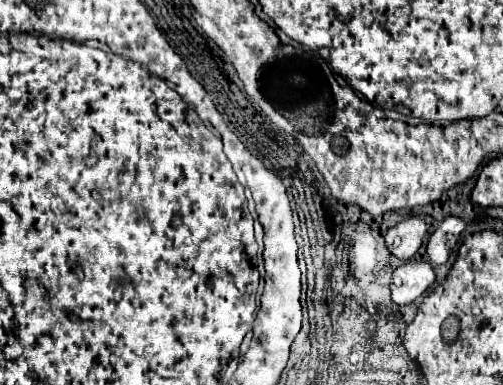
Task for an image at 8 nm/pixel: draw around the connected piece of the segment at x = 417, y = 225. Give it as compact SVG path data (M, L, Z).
M409 217L385 233L385 245L397 259L411 259L423 243L427 225L419 217Z

